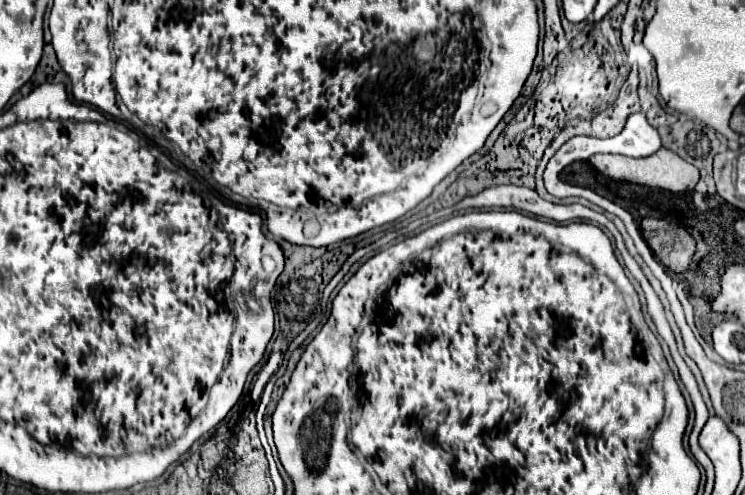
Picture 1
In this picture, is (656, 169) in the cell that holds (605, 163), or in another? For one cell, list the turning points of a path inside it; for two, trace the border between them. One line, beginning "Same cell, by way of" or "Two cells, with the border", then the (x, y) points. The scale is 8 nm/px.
Same cell, by way of (630, 165)

